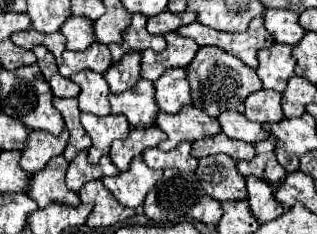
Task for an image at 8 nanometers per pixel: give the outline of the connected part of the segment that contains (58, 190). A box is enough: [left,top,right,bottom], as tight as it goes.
[27,156,81,208]

